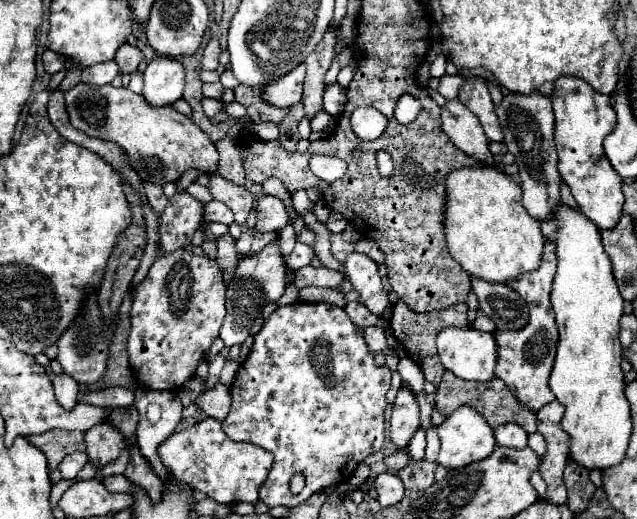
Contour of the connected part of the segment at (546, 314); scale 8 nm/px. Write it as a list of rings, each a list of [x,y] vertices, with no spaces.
[[[546,240],[540,268],[534,270],[532,274],[522,274],[522,278],[516,278],[516,282],[508,282],[508,286],[512,286],[512,290],[516,290],[530,304],[528,326],[516,332],[512,330],[494,332],[498,346],[498,364],[494,376],[500,378],[512,390],[512,394],[534,412],[538,412],[548,402],[556,400],[548,386],[550,370],[554,366],[554,356],[556,356],[556,344],[558,344],[556,318],[552,314],[552,304],[550,304],[554,272],[556,272],[556,246],[552,240]]]

